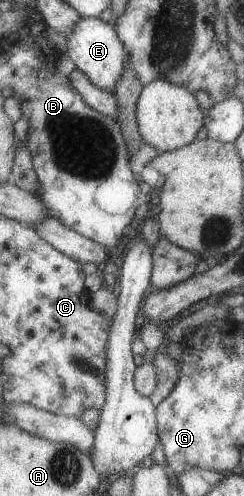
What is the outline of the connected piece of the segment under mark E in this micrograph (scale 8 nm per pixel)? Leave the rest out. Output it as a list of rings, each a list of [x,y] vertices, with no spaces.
[[[99,17],[82,18],[76,22],[66,39],[68,41],[66,53],[75,63],[76,68],[84,72],[100,89],[115,93],[117,81],[120,81],[124,73],[129,53],[120,41],[113,23],[103,22]]]

